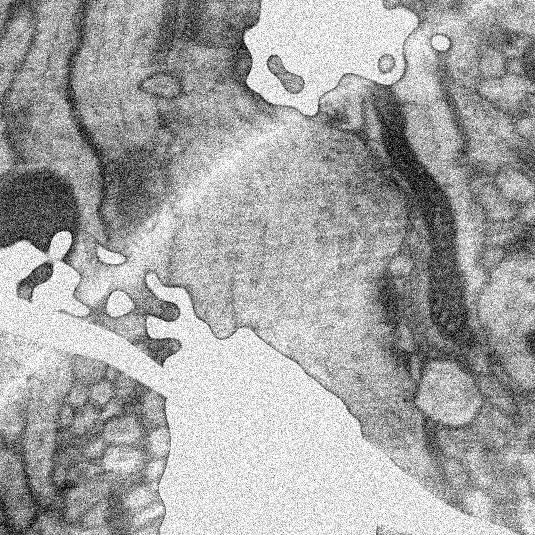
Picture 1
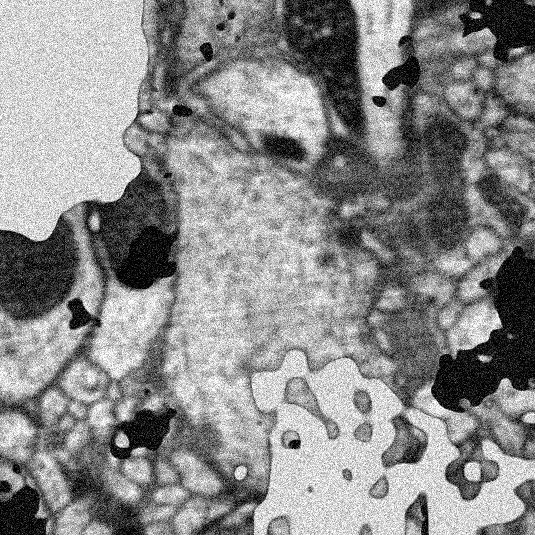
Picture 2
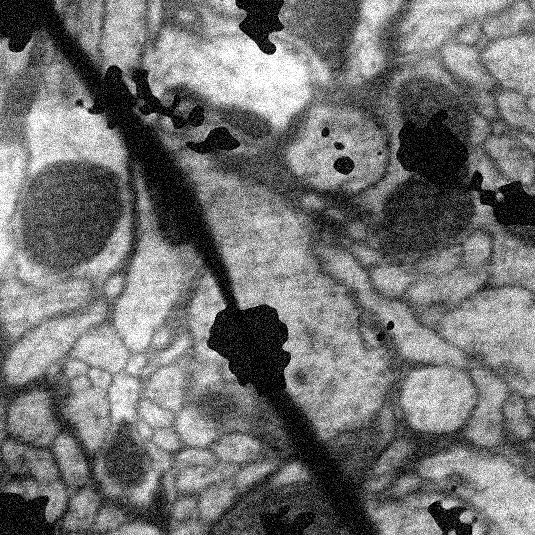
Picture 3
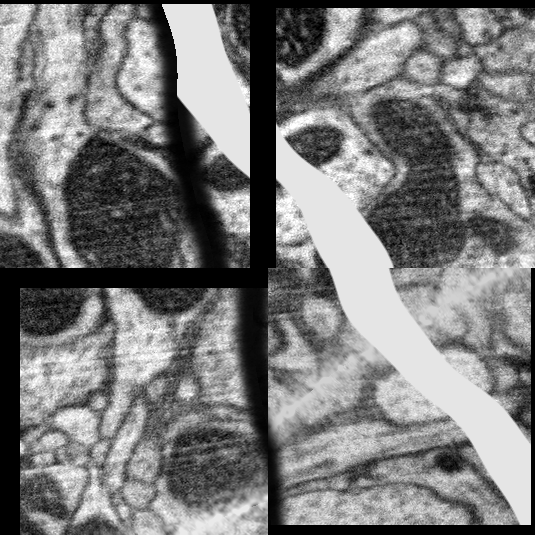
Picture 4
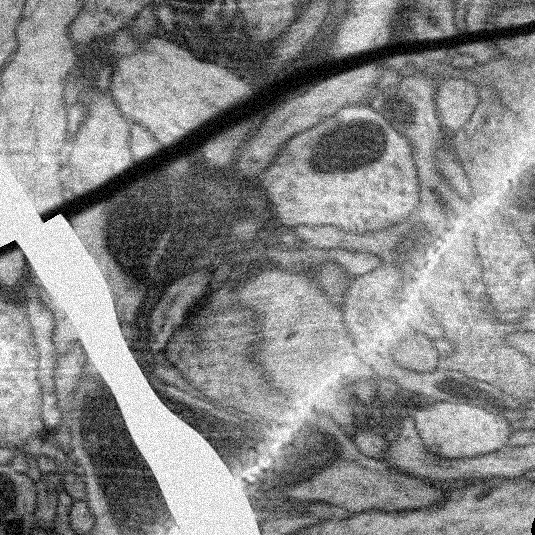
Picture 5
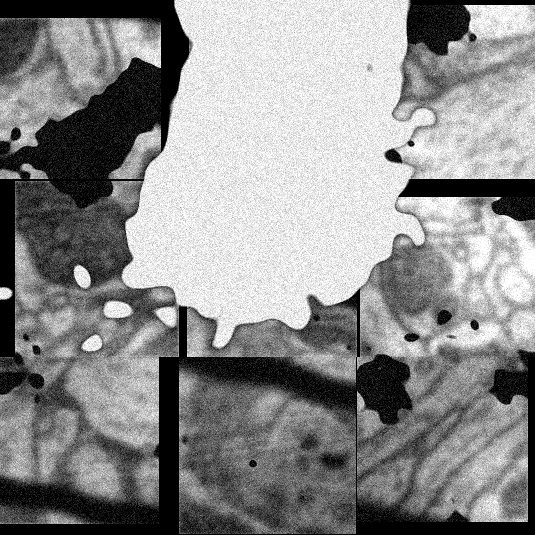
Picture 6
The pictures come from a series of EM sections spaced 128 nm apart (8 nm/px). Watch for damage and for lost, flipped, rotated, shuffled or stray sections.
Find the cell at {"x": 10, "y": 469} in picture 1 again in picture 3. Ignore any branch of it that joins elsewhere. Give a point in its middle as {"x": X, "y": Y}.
{"x": 20, "y": 460}

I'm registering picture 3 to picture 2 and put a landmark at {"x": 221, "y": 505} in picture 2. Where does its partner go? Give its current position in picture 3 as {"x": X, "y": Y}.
{"x": 255, "y": 463}

